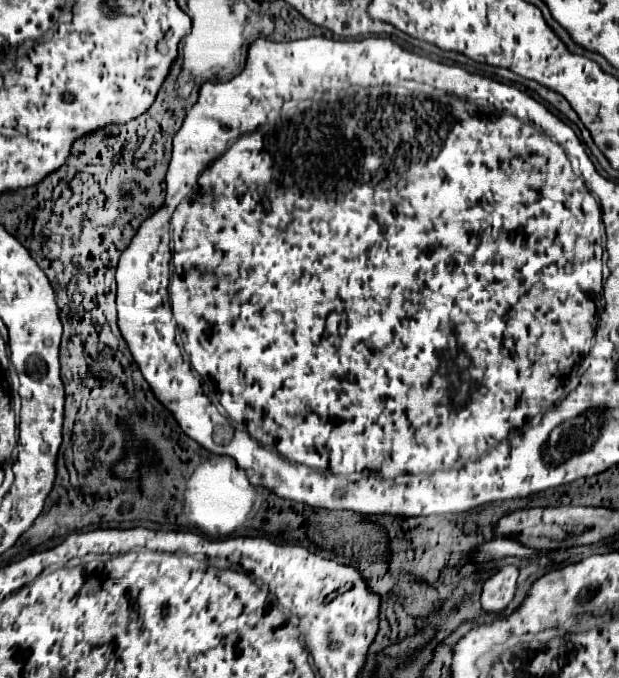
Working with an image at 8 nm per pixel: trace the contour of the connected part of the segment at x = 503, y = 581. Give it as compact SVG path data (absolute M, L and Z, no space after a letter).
M505 566L495 572L485 584L481 594L481 604L485 612L503 614L515 596L515 580L519 570L515 566Z

